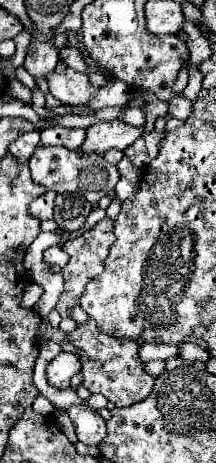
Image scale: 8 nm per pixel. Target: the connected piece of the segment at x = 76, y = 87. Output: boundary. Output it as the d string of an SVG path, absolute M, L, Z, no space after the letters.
M67 68L65 72L51 72L47 76L49 92L63 104L85 104L99 88L89 84L89 76L83 72L75 72Z

